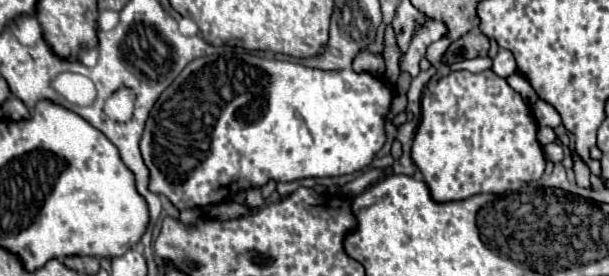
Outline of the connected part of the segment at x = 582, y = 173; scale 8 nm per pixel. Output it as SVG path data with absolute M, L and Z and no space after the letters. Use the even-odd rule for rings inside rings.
M572 154L572 158L574 158L574 174L576 174L576 184L580 186L580 188L592 188L592 184L590 184L590 170L588 170L588 166L576 156L576 154Z

